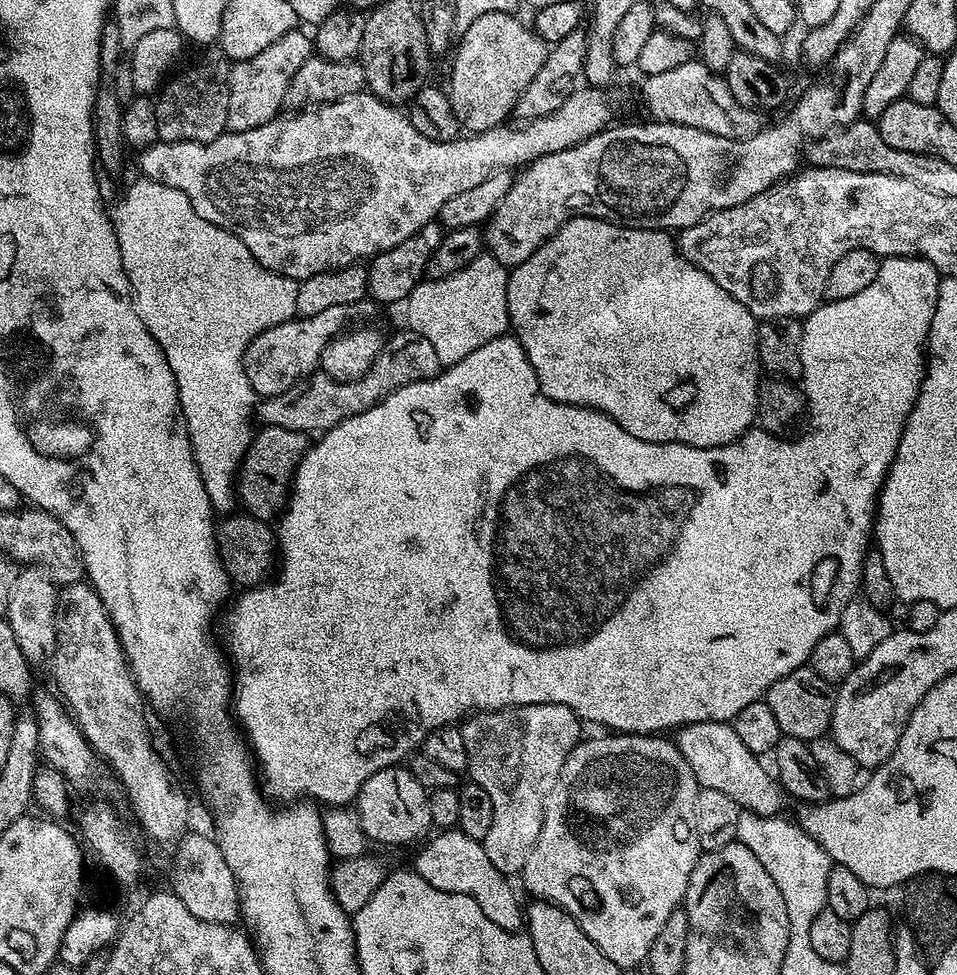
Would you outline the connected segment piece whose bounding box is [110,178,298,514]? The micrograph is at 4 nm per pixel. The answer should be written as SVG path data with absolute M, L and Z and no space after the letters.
M136 178L136 181L125 190L124 197L116 205L111 205L110 215L112 229L116 231L118 238L118 250L122 258L122 266L128 279L132 309L138 314L138 318L142 318L142 326L146 326L146 330L150 330L150 334L158 342L158 346L164 352L166 362L170 362L170 370L176 379L180 413L184 415L184 425L188 427L188 437L192 443L192 453L196 459L198 474L202 478L202 486L217 513L231 513L238 504L236 474L240 470L240 463L244 460L244 455L254 435L252 420L254 424L254 409L258 404L257 394L250 386L250 378L246 378L244 373L244 355L250 342L258 333L270 326L278 326L296 316L297 281L280 276L277 272L272 272L269 268L260 265L254 258L254 254L250 254L248 247L234 233L226 231L225 228L214 226L214 222L206 222L206 218L202 218L198 214L198 210L194 210L190 198L186 198L186 194L182 194L182 190L174 190L174 186L165 184L163 180Z

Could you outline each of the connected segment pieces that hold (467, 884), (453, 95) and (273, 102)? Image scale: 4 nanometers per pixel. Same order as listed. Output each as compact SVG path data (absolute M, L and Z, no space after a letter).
M459 828L445 829L436 834L416 856L413 871L435 889L446 893L462 893L474 898L482 914L507 932L519 931L524 924L524 910L511 885L511 879L491 865L483 843L470 838Z
M510 12L482 14L482 18L470 22L468 29L459 33L446 91L465 133L485 132L505 123L513 115L522 90L542 70L546 45L520 18Z
M303 30L290 34L282 34L276 42L266 46L262 54L254 54L254 58L237 60L231 65L228 81L230 82L230 110L228 111L228 127L230 132L254 130L254 126L262 126L275 120L284 108L284 95L298 74L298 66L313 55L314 44Z

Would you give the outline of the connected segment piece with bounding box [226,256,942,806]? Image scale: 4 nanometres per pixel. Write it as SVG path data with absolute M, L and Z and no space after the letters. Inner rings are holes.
M889 256L881 263L878 278L874 278L874 282L870 282L870 286L866 286L866 290L854 294L854 298L828 300L821 303L820 307L815 308L808 315L803 321L802 352L806 354L806 380L808 376L806 396L811 403L813 400L816 405L813 408L811 405L810 408L812 429L805 436L798 437L793 444L784 440L788 438L781 438L779 435L763 430L749 430L735 444L724 444L713 448L699 448L689 444L642 442L638 438L626 434L626 430L622 430L622 426L618 426L618 422L614 422L604 412L596 412L592 408L579 408L573 404L559 404L546 398L546 394L542 394L542 390L538 386L534 366L530 366L524 353L524 347L512 334L499 336L497 340L486 342L486 346L478 346L478 350L474 350L474 354L466 354L466 358L462 358L462 362L447 365L430 380L419 380L394 390L394 394L390 394L384 400L379 400L377 404L370 406L370 410L366 410L362 414L354 414L354 418L346 418L338 426L331 428L329 432L323 433L317 439L320 441L317 444L315 441L309 447L308 451L304 453L303 460L297 466L296 474L292 478L287 505L278 520L278 525L280 524L280 528L278 527L278 556L279 559L281 556L284 561L281 564L279 561L278 571L275 573L276 581L273 584L264 582L259 586L252 586L241 591L244 593L241 594L240 601L233 606L232 617L228 620L226 652L230 657L231 667L234 669L234 716L236 712L245 734L248 735L247 743L250 745L251 751L258 761L259 771L262 773L263 791L273 801L280 800L276 802L296 802L301 798L307 798L317 805L351 805L355 801L356 795L360 793L360 788L366 778L370 778L370 774L383 768L399 765L401 761L423 745L431 732L438 732L442 728L455 725L481 710L510 708L522 704L561 704L576 713L581 721L588 723L589 720L592 724L601 724L604 727L601 729L611 730L616 734L664 734L667 733L667 728L679 730L684 725L694 722L706 722L707 720L731 722L738 714L738 710L743 710L745 706L750 706L750 702L761 699L767 694L770 686L774 686L774 682L778 682L778 678L786 678L786 674L805 667L811 661L814 646L818 646L818 642L826 634L837 631L842 610L857 595L864 555L870 551L870 541L874 536L874 521L876 505L880 498L880 487L884 485L884 479L888 477L888 467L892 465L892 459L896 457L902 430L906 426L910 410L920 393L920 384L924 381L928 331L934 318L941 279L941 273L937 272L928 260L915 256ZM828 562L830 562L829 580L824 592L818 594L816 588L818 572Z

